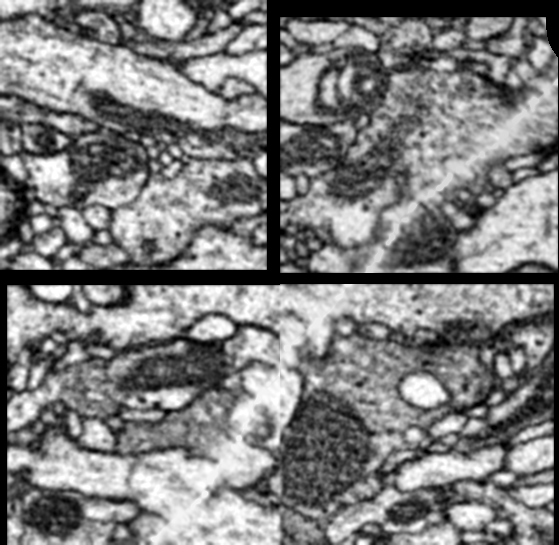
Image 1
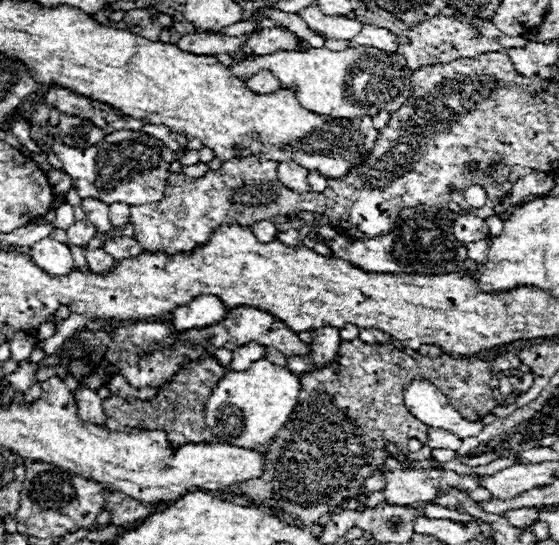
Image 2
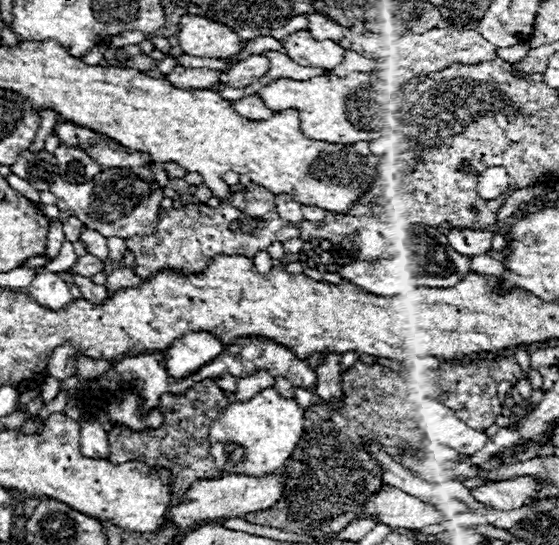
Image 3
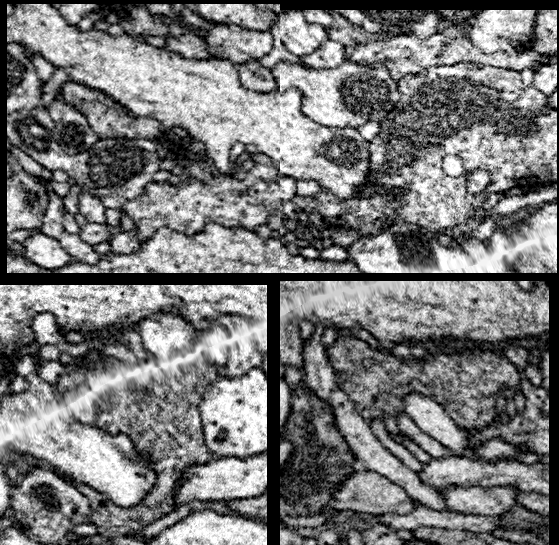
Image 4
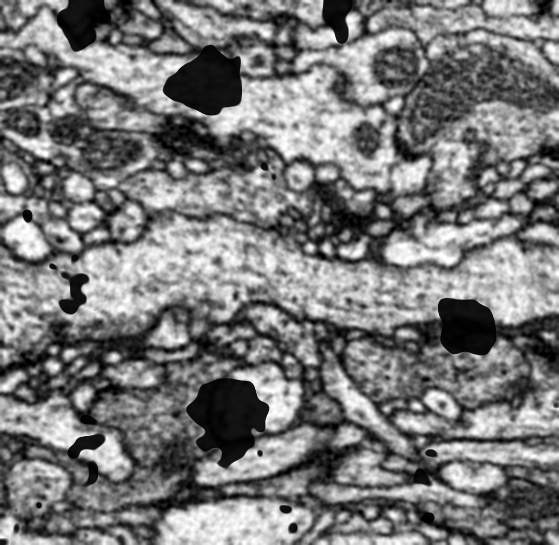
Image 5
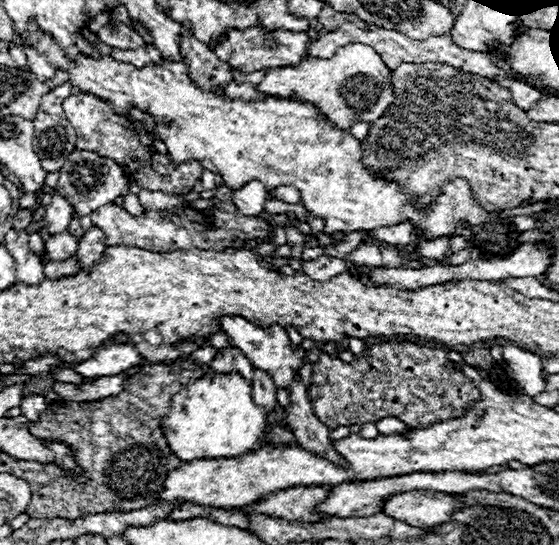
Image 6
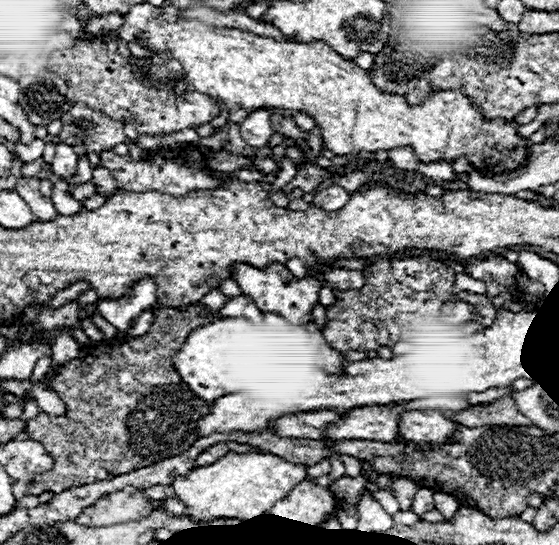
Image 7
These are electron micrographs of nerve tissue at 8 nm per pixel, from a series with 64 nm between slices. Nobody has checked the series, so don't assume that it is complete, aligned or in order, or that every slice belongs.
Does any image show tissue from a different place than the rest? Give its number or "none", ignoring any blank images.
none

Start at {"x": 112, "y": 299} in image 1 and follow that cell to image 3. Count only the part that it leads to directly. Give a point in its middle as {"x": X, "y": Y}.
{"x": 96, "y": 294}

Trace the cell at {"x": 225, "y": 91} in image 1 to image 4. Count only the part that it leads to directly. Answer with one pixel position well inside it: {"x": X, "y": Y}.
{"x": 253, "y": 75}

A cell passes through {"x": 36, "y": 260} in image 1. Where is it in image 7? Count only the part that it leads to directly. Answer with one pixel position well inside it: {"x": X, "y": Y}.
{"x": 8, "y": 207}

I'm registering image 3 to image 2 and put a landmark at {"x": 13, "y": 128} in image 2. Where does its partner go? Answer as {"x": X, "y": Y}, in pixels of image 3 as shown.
{"x": 9, "y": 168}

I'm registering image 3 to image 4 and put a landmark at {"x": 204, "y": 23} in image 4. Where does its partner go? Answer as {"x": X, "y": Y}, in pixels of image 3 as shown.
{"x": 188, "y": 51}

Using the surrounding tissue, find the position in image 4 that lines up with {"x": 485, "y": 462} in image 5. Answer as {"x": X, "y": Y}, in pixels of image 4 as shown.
{"x": 479, "y": 484}

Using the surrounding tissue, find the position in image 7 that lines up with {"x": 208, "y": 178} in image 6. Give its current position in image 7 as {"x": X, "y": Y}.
{"x": 215, "y": 114}

